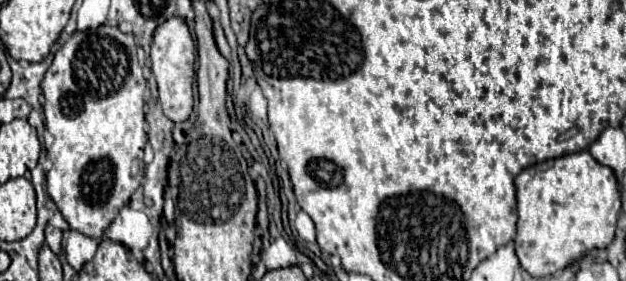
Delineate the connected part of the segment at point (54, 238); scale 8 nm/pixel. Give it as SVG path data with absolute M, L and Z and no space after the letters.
M47 224L45 226L45 242L55 254L59 254L61 252L61 230L51 226L51 224Z

